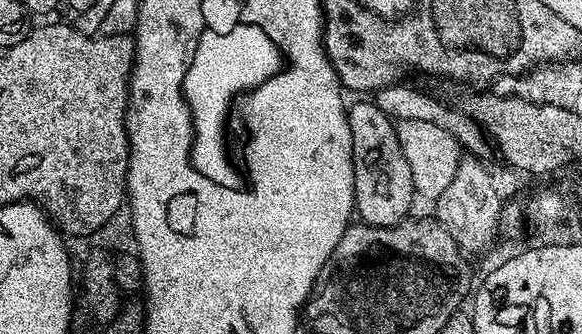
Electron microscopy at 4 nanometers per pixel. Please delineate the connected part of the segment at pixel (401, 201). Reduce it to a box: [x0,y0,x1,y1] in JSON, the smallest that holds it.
[347,99,417,225]

